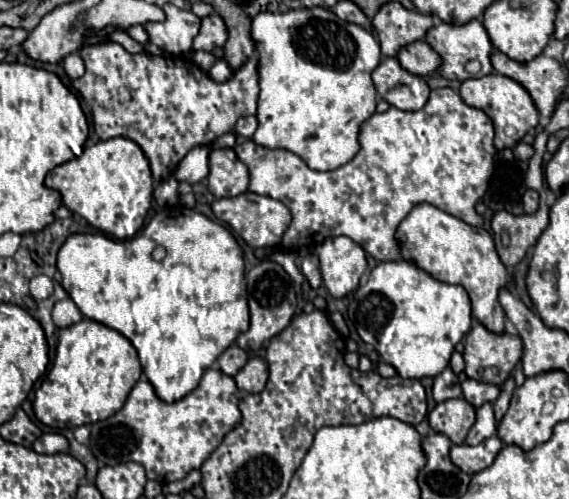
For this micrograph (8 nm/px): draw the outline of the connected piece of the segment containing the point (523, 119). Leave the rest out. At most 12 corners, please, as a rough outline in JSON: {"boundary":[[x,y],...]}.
{"boundary":[[466,79],[460,97],[494,123],[498,151],[514,149],[540,113],[514,79]]}

